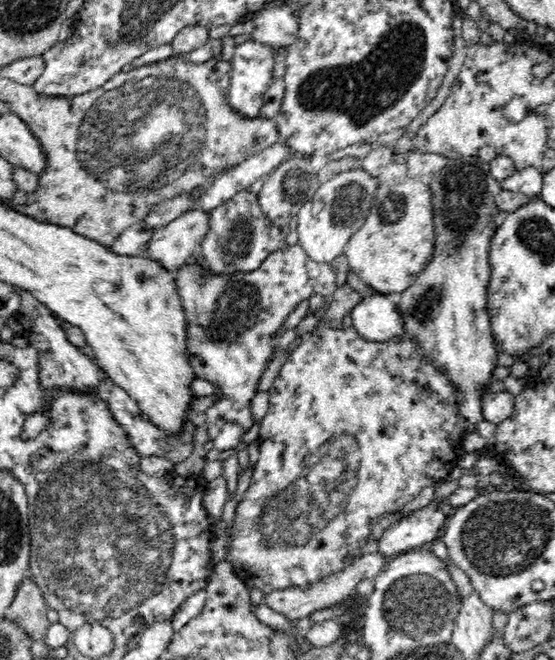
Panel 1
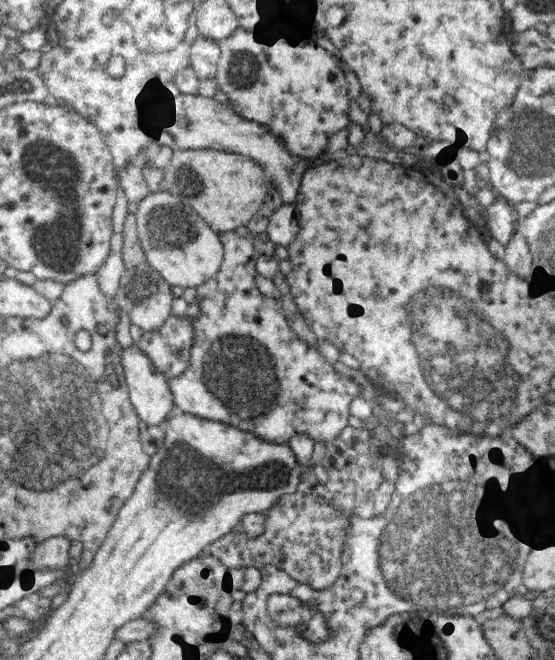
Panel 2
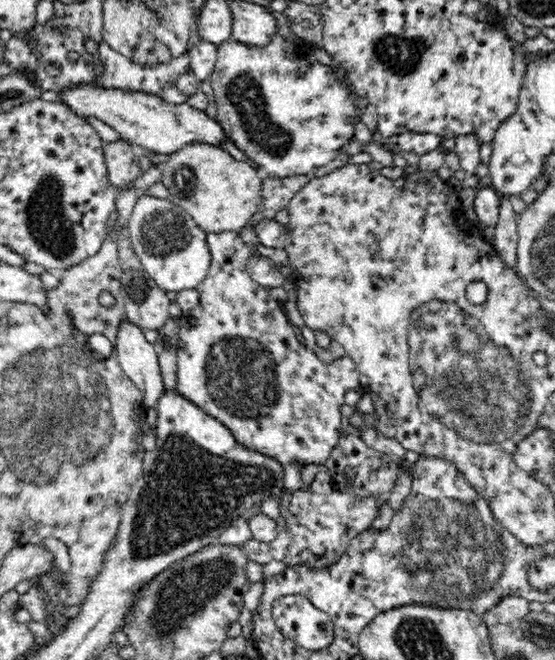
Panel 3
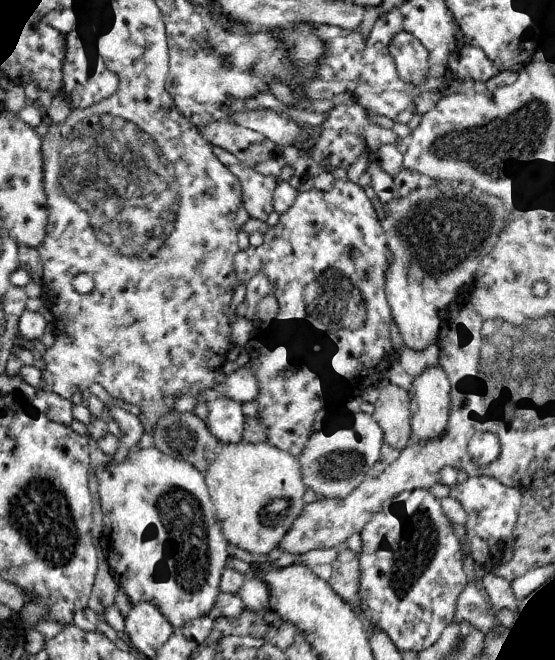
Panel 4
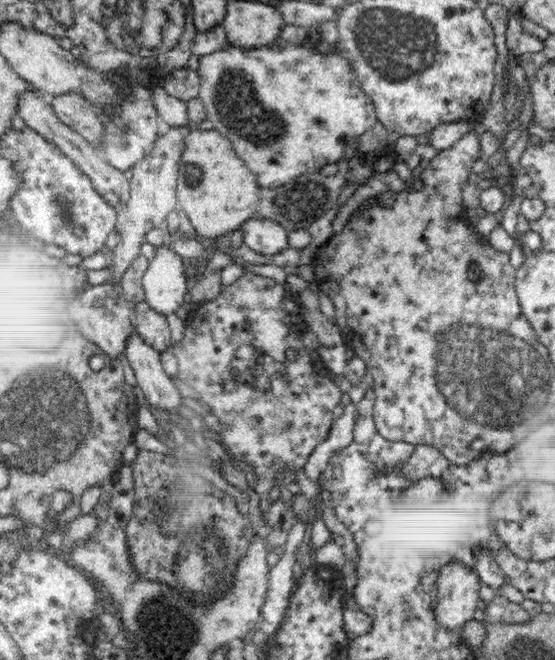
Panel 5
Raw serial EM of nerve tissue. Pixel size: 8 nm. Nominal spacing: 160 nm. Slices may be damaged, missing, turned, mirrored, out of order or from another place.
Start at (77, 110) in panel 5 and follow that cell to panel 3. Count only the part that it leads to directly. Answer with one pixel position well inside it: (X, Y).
(123, 166)

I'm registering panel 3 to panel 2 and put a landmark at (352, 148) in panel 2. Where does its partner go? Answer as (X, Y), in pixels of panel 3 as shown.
(352, 156)

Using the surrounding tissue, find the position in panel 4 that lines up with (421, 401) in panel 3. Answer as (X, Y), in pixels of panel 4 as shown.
(181, 193)

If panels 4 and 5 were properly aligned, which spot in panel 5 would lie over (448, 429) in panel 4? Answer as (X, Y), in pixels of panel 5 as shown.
(97, 327)

